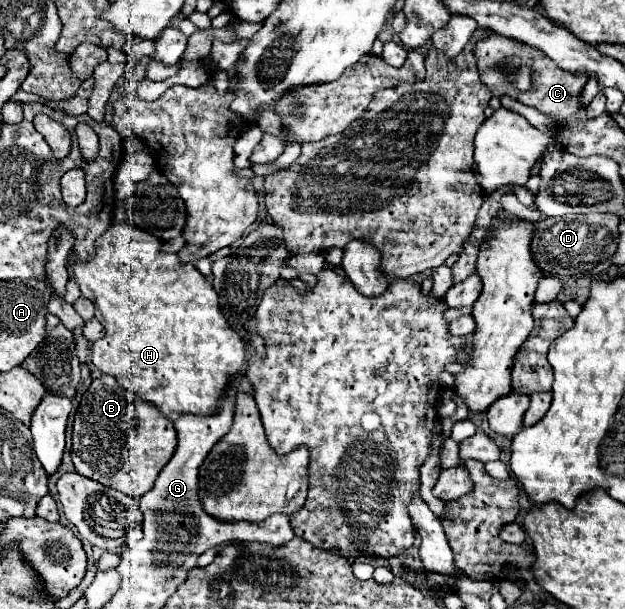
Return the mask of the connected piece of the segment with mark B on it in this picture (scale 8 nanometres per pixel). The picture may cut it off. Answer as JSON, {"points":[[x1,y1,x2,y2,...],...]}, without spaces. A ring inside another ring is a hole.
{"points":[[113,375,93,379,89,389,83,393,73,421,71,459,75,463,75,471,139,499,151,489,155,477,163,465,167,465,173,451,173,423,159,413,155,405,125,389]]}

